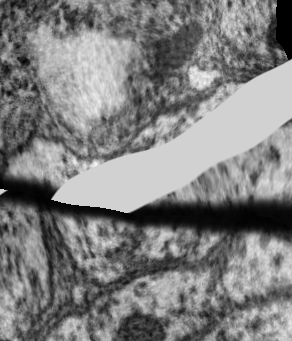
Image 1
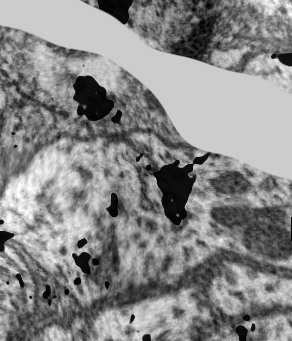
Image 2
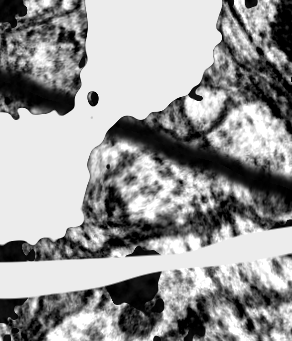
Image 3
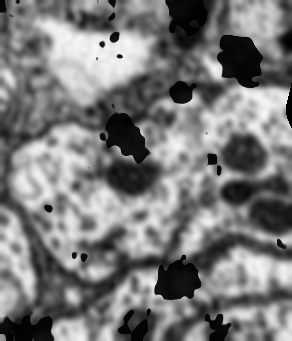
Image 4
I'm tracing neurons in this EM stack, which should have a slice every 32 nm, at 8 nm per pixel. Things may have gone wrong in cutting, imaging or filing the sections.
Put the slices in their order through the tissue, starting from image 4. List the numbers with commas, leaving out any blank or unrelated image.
4, 1, 2, 3

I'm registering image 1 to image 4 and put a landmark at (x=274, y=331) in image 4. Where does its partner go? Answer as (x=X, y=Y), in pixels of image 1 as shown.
(x=273, y=335)

